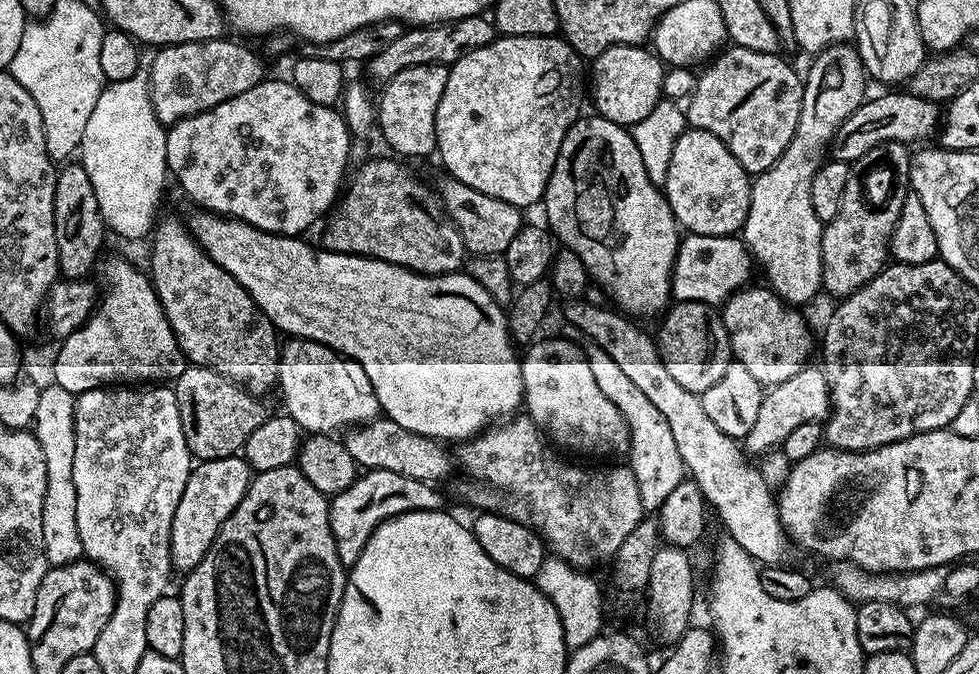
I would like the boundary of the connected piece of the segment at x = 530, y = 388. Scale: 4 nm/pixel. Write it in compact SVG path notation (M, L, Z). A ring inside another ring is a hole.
M540 338L528 350L528 353L523 353L520 361L524 375L523 407L545 437L561 449L569 448L570 451L581 452L584 456L616 456L619 452L627 453L629 451L628 424L624 421L618 407L602 394L589 357L585 354L583 356L568 340Z

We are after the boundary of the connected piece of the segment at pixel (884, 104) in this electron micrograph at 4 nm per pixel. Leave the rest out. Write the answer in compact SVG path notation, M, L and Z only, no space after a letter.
M888 90L885 96L865 99L850 118L838 130L836 139L830 145L830 152L837 160L859 162L862 154L874 150L879 144L915 145L915 140L935 137L942 124L941 105L923 100L907 90Z

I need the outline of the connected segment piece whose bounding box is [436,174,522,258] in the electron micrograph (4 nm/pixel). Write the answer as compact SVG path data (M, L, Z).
M444 174L441 177L436 184L440 200L448 211L447 219L458 230L458 234L462 234L465 249L476 258L503 254L522 226L521 209L515 208L510 202L502 202L502 198L490 198L490 194L482 194L453 176Z

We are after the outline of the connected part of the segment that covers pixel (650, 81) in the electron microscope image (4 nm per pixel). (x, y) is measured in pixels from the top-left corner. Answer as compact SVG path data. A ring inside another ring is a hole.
M619 44L607 48L593 59L594 78L590 80L590 94L594 96L595 111L604 119L632 127L646 118L663 97L663 61L653 51L646 51L641 45Z

